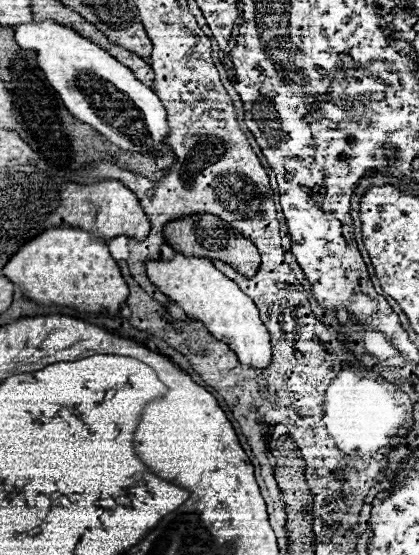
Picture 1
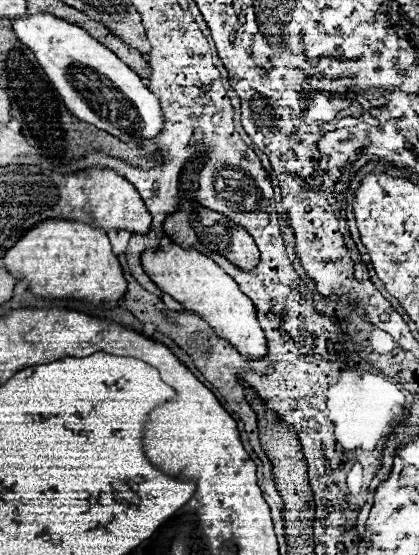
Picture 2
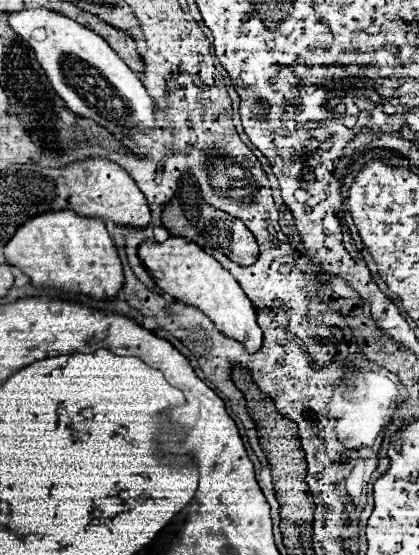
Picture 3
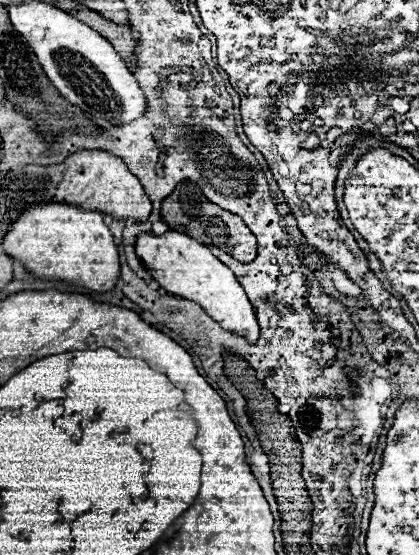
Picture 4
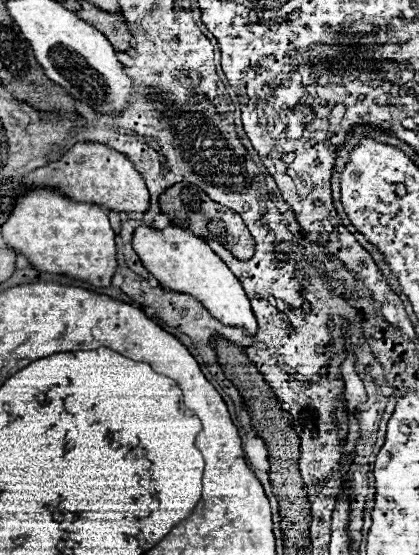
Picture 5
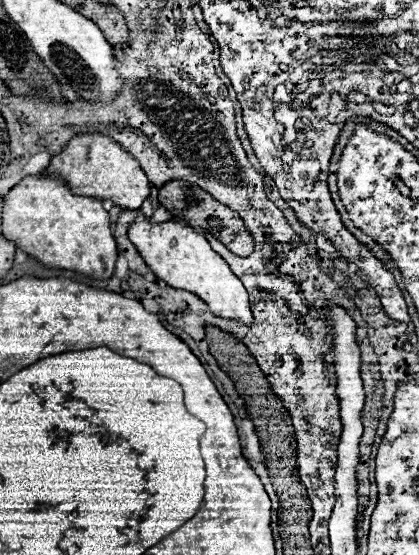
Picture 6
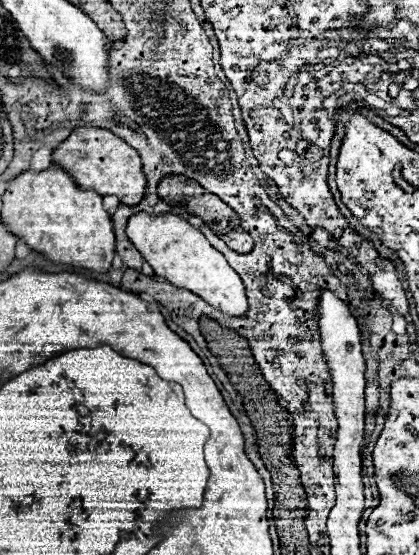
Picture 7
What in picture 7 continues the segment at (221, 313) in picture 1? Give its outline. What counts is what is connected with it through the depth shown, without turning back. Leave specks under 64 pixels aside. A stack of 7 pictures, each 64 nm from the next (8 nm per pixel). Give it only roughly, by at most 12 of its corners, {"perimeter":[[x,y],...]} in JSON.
{"perimeter":[[138,212],[126,236],[154,274],[228,316],[240,276],[184,216]]}

